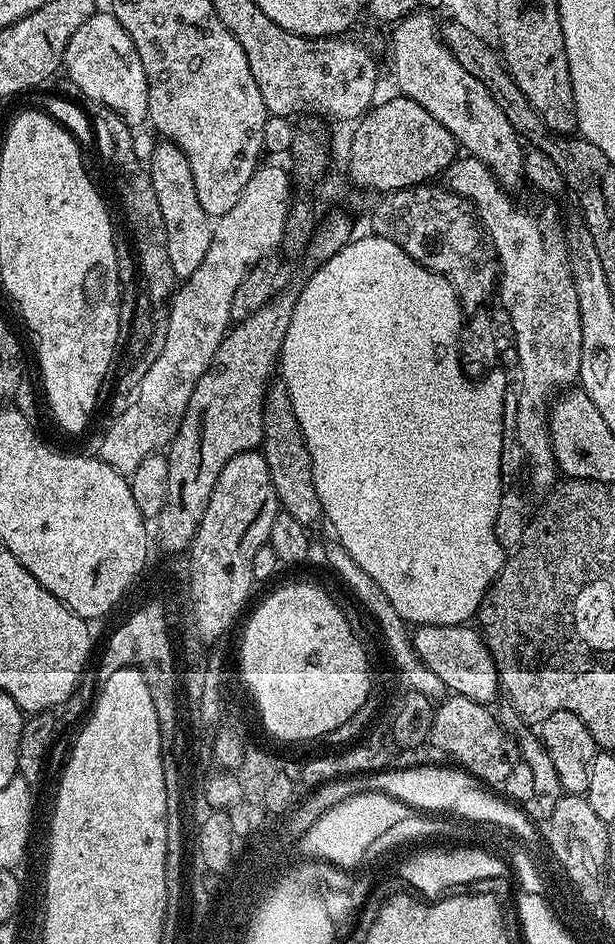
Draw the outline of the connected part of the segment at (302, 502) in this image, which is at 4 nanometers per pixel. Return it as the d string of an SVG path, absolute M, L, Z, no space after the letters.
M273 383L264 400L263 408L263 442L260 451L266 458L270 469L271 481L281 505L281 509L297 518L304 527L313 527L323 517L321 503L317 500L317 491L313 486L313 470L304 435L301 434L293 406L289 400L288 389L283 383Z

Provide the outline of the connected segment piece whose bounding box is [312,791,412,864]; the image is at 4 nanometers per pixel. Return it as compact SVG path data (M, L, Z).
M364 792L344 799L332 807L312 825L312 850L322 856L336 858L342 864L352 864L358 860L366 844L380 832L403 825L411 815L411 809L401 800L392 799L381 792Z

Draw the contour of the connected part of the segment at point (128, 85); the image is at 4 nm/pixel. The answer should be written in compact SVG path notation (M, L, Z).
M98 10L78 30L64 47L64 72L82 90L85 99L93 99L109 107L128 125L144 124L148 119L148 83L142 58L130 38L130 34L113 16L111 11Z

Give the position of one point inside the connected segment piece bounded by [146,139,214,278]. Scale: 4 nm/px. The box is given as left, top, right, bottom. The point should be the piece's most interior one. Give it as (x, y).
(188, 228)

